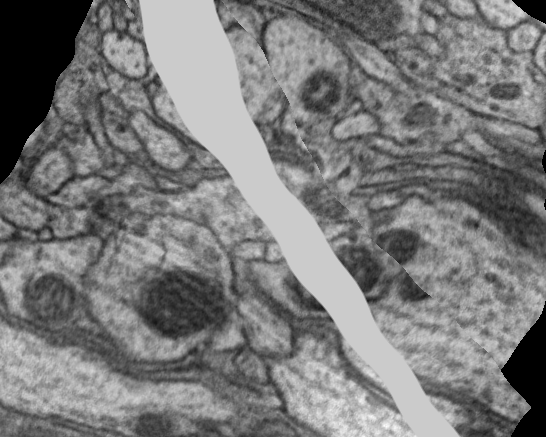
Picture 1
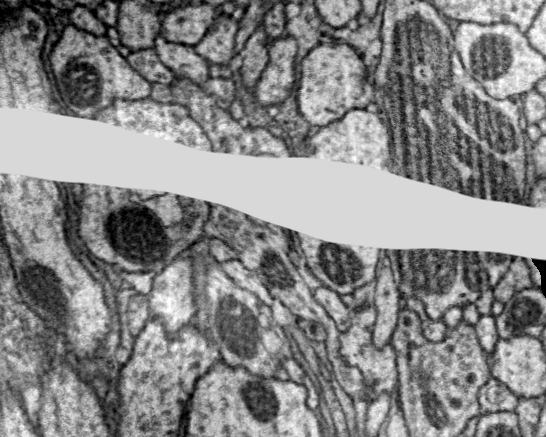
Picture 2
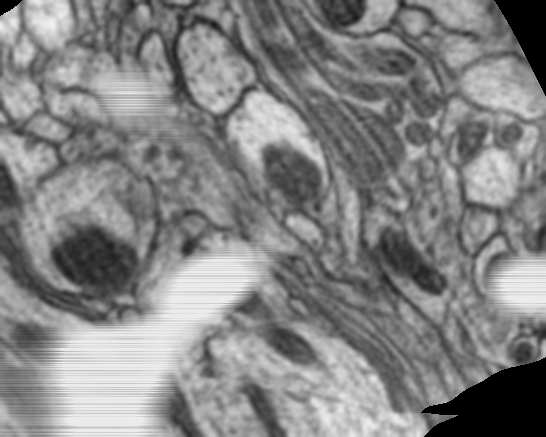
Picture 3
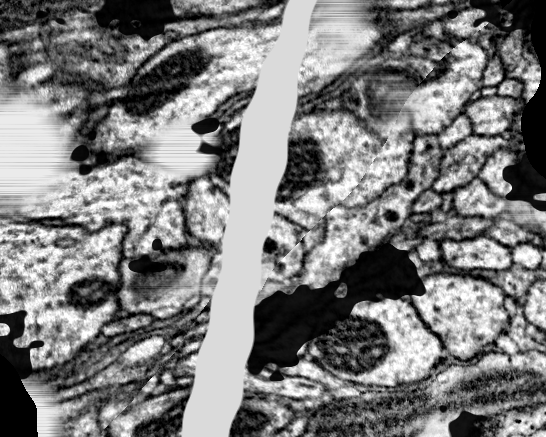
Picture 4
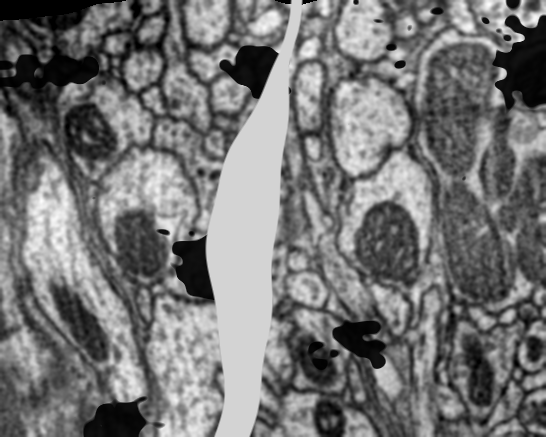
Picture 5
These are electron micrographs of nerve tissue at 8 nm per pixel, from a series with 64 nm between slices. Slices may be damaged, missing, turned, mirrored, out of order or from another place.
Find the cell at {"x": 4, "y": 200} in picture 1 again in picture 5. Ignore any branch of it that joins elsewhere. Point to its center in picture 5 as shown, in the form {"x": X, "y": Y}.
{"x": 143, "y": 67}

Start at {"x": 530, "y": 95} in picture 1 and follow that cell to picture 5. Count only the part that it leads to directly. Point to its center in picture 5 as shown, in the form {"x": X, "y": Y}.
{"x": 480, "y": 365}

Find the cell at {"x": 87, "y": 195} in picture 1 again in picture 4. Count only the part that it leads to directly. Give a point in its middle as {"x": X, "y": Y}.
{"x": 460, "y": 164}

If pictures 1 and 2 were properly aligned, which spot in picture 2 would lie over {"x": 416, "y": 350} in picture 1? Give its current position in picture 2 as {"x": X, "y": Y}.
{"x": 203, "y": 430}

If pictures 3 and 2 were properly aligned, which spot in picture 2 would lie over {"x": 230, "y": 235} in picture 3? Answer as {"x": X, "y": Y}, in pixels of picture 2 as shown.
{"x": 255, "y": 277}

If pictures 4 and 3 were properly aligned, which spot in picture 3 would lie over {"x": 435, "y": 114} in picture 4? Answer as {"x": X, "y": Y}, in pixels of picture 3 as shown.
{"x": 39, "y": 157}

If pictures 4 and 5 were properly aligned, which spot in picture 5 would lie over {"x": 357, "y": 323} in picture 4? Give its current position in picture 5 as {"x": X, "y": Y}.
{"x": 371, "y": 235}

